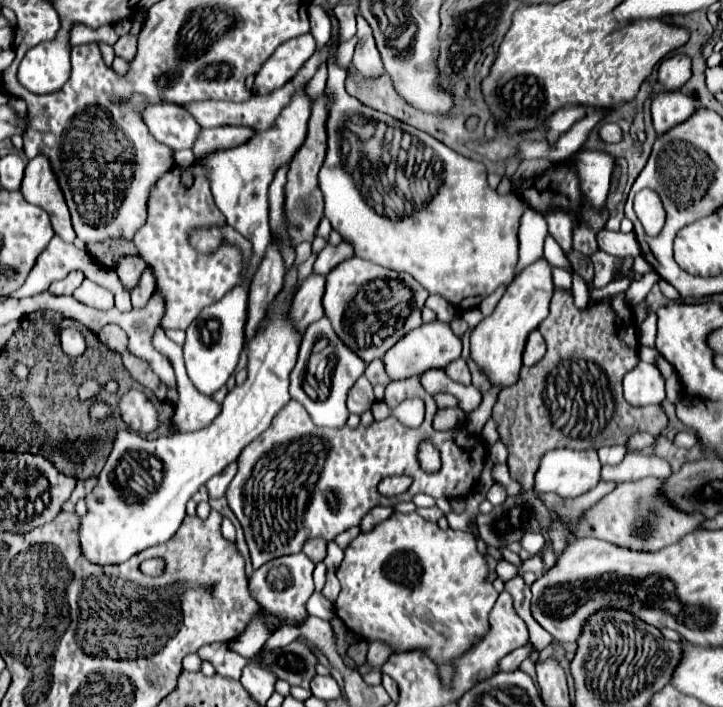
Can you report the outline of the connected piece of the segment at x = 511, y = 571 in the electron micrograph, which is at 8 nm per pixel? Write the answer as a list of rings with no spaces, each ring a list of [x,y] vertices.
[[[499,560],[495,572],[497,572],[497,576],[499,576],[503,582],[507,582],[507,580],[511,580],[511,578],[517,574],[517,566],[511,564],[511,562],[507,562],[507,560]]]

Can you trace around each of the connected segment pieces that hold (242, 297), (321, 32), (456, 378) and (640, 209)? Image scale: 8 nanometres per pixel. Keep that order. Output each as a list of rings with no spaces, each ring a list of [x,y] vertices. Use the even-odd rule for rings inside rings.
[[[235,286],[229,294],[225,294],[219,302],[203,308],[203,312],[191,322],[185,338],[185,366],[189,380],[203,394],[213,394],[221,386],[225,386],[227,378],[235,370],[235,360],[243,350],[243,326],[247,320],[247,290],[243,286]],[[223,358],[231,358],[233,364],[223,364]]]
[[[311,4],[309,6],[309,20],[311,20],[311,34],[315,36],[317,46],[323,46],[325,40],[331,38],[331,20],[329,20],[327,12],[321,6]]]
[[[463,358],[453,360],[453,362],[445,368],[445,372],[447,372],[447,376],[449,376],[453,382],[459,382],[459,384],[463,384],[463,386],[469,386],[469,384],[471,384],[471,374],[469,374],[467,364],[465,364]]]
[[[651,188],[637,192],[635,214],[639,216],[649,236],[657,236],[659,230],[663,230],[663,220],[667,212],[663,212],[663,202],[659,200],[659,194],[651,192]]]

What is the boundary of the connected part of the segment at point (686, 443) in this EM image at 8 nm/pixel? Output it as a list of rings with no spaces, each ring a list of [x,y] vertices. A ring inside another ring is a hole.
[[[688,431],[678,432],[673,441],[677,446],[683,448],[691,448],[699,443],[696,435]]]

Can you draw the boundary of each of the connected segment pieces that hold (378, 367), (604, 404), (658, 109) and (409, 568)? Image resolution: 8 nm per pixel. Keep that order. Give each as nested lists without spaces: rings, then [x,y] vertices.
[[[373,360],[371,364],[367,364],[367,368],[365,368],[365,376],[367,376],[367,380],[375,386],[375,384],[383,384],[383,386],[387,386],[391,380],[389,380],[389,376],[385,374],[385,370],[383,370],[383,362],[381,360]]]
[[[557,292],[551,300],[551,314],[539,324],[537,330],[547,342],[545,358],[531,368],[521,368],[519,382],[501,390],[493,406],[493,420],[497,424],[499,438],[509,450],[509,474],[515,482],[521,484],[523,490],[533,488],[533,474],[537,472],[539,460],[543,452],[551,448],[585,450],[625,444],[627,438],[635,432],[649,432],[659,436],[667,428],[667,414],[663,406],[635,408],[623,398],[621,380],[639,362],[637,324],[631,306],[625,300],[625,292],[599,298],[583,310],[575,306],[573,294]]]
[[[661,90],[653,98],[651,112],[653,112],[655,132],[665,134],[673,126],[685,122],[695,112],[695,106],[693,106],[693,100],[681,90],[675,90],[675,92]]]
[[[395,512],[371,532],[361,532],[345,548],[345,558],[337,570],[341,592],[335,600],[335,614],[343,620],[351,634],[367,644],[377,640],[391,646],[393,652],[425,652],[435,662],[441,684],[451,686],[455,678],[453,662],[489,632],[489,612],[499,596],[487,580],[489,572],[487,558],[477,550],[473,534],[441,530],[435,522],[423,520],[417,512]]]

